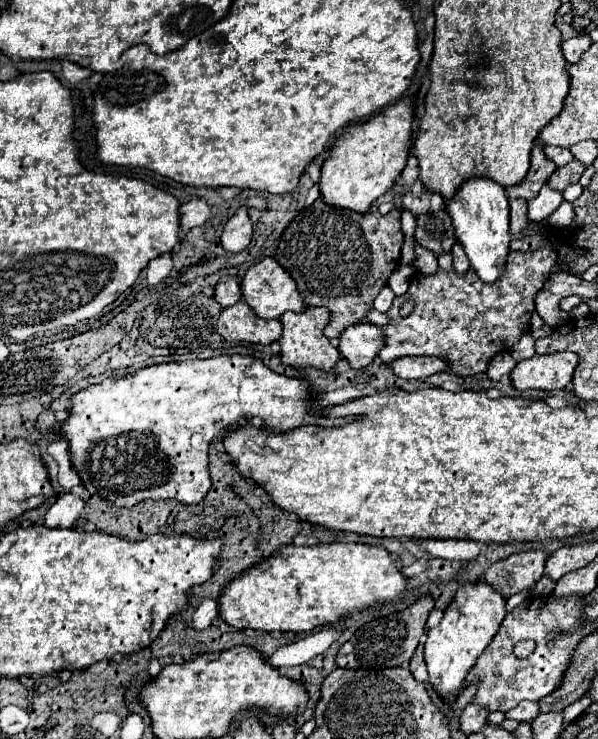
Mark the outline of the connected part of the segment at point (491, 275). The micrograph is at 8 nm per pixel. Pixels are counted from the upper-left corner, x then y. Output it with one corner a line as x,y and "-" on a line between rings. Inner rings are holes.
471,178
459,186
457,194
447,200
447,214
455,224
455,236
465,248
471,268
483,282
495,282
505,268
509,254
509,200
505,196
505,188
495,184
495,180
487,178

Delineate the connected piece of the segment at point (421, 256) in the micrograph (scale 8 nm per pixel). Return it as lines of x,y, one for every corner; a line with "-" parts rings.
415,244
415,260
413,260
413,266
419,270
419,272
427,272
427,274
435,274
437,272
437,258
431,256
425,248
419,248
419,244

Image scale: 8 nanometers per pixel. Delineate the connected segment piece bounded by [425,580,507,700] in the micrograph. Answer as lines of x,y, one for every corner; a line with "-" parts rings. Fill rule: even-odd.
467,582
457,590
453,602
445,608
441,622
427,632
425,662
429,670
429,682
441,696
455,700
463,690
465,676
475,666
487,644
493,640
507,614
505,604
507,600
487,582

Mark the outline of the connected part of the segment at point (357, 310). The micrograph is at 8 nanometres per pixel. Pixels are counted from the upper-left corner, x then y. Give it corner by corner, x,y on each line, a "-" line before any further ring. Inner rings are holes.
319,198
285,228
275,258
297,282
307,306
325,306
331,312
323,334
337,338
341,330
359,324
373,308
373,298
387,286
389,274
399,266
401,246
401,212
397,208
381,216
373,204
365,214
357,214
329,206

